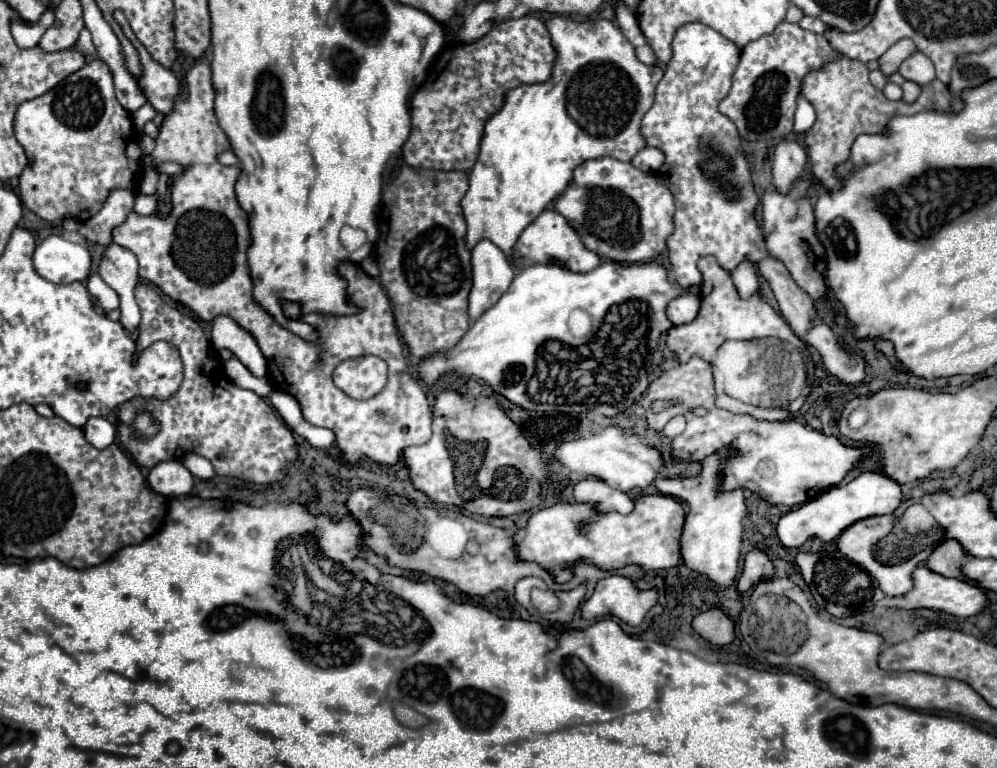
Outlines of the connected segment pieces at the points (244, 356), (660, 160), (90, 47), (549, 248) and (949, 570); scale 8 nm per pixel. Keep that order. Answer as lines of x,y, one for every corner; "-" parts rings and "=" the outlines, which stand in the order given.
217,315
213,319
213,331
211,331
211,343
215,349
229,349
235,353
235,357
257,377
263,377
267,373
267,361
263,361
263,353
243,327
239,327
231,317
=
645,147
633,157
631,163
645,173
653,173
653,171
659,171
661,165
665,163
665,153
657,151
657,147
=
87,27
81,31
81,35
79,35
79,39
75,41
73,49
75,49
75,51
81,51
83,55
89,55
89,57
95,57
95,55
97,55
95,45
93,45
93,41
91,41
91,33
89,33
=
547,209
543,211
519,237
517,245
515,245
515,251
513,251
513,257
515,257
515,265
519,265
523,259
531,259
533,263
559,263
563,267
567,267
569,271
573,273
587,273
591,269
595,269
599,263
601,263
601,257
595,253
595,251
589,251
577,231
573,231
573,227
569,227
567,219
557,213
555,209
=
955,539
939,543
927,559
927,567
945,577
961,577
961,565
967,557
967,551

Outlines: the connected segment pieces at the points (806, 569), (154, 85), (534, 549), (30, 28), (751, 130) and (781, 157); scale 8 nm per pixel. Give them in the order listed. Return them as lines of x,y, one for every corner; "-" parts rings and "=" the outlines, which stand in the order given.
799,553
797,559
795,559
795,563
799,565
801,575
803,575
803,579
805,579
805,583
807,583
809,587
817,587
815,581
813,581
813,577
815,577
817,562
822,559
820,555
822,555
822,553
=
117,10
113,14
116,22
121,26
125,36
131,41
133,47
137,49
139,53
139,59
141,59
141,65
143,65
143,77
139,81
147,101
163,115
171,115
173,113
173,107
175,107
175,97
179,95
179,81
175,79
175,75
161,67
157,61
151,59
151,55
147,53
147,49
137,41
137,37
131,27
129,27
129,21
125,19
125,15
122,11
=
641,495
629,515
599,513
589,503
555,503
531,515
523,539
519,539
519,557
537,561
555,575
555,581
571,579
569,567
583,559
601,569
617,569
629,563
641,565
645,571
669,569
681,563
681,531
685,511
679,499
669,495
=
47,11
47,13
41,17
41,21
35,23
35,25
27,25
27,23
21,23
21,21
13,21
13,23
11,23
11,33
13,33
15,43
17,43
21,49
33,49
33,47
39,43
39,39
41,39
41,35
45,33
45,29
53,25
53,21
55,21
53,11
=
779,23
775,33
763,35
741,51
741,61
733,73
727,97
719,103
719,111
729,117
745,141
783,139
793,129
793,113
801,81
809,71
819,71
825,63
843,55
831,47
823,35
803,31
795,23
=
781,141
775,149
773,161
773,187
781,195
793,191
793,183
801,179
801,173
807,163
807,153
799,141

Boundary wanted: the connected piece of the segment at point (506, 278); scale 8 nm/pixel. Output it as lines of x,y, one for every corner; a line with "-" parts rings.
479,241
471,251
473,287
469,293
469,319
477,321
509,289
515,269
491,241

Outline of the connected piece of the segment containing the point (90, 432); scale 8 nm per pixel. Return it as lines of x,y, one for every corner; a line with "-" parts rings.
91,417
83,431
87,441
97,449
105,449
115,441
115,427
105,417

